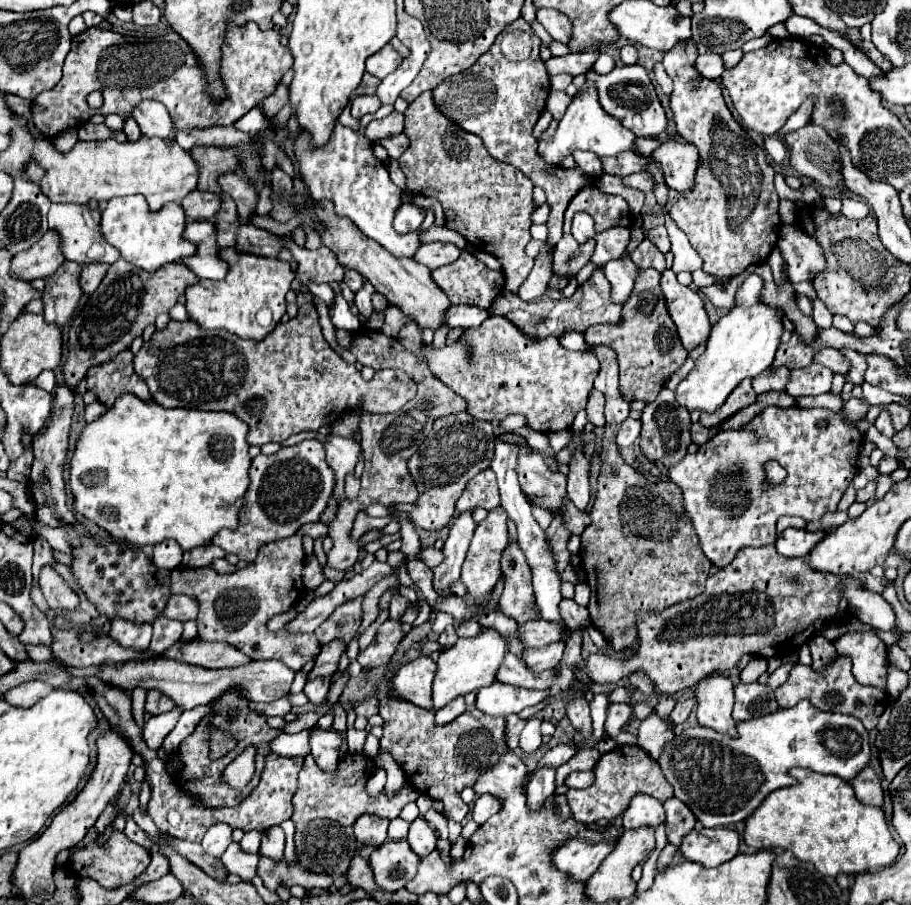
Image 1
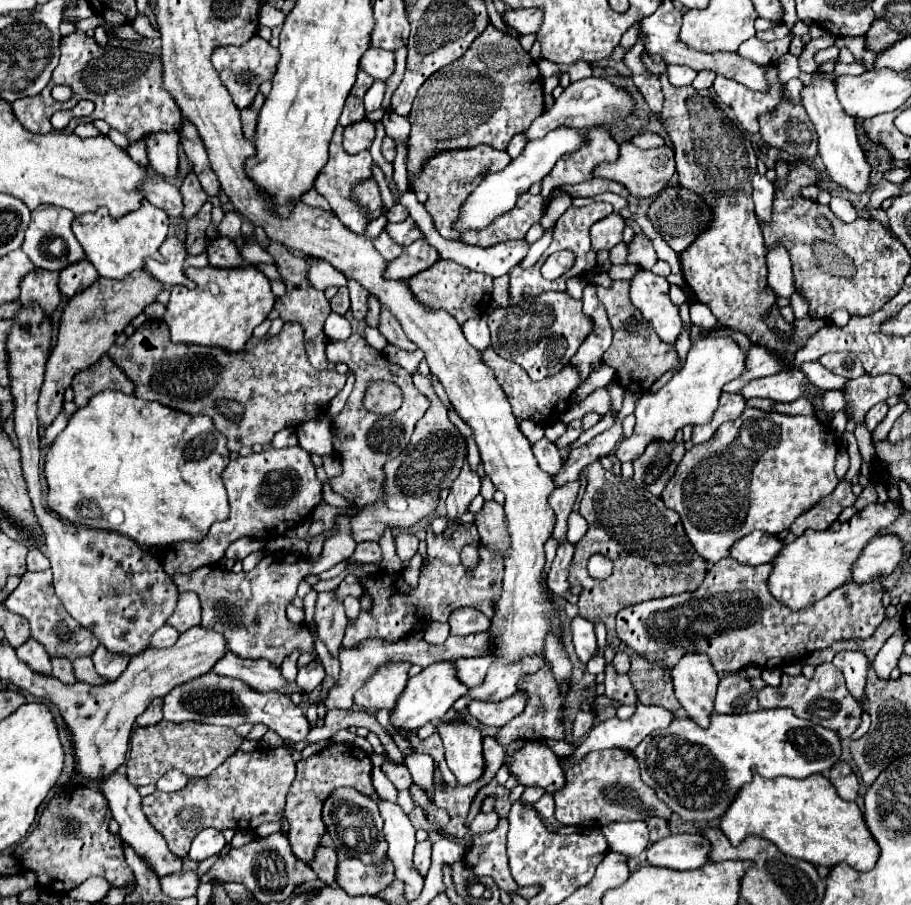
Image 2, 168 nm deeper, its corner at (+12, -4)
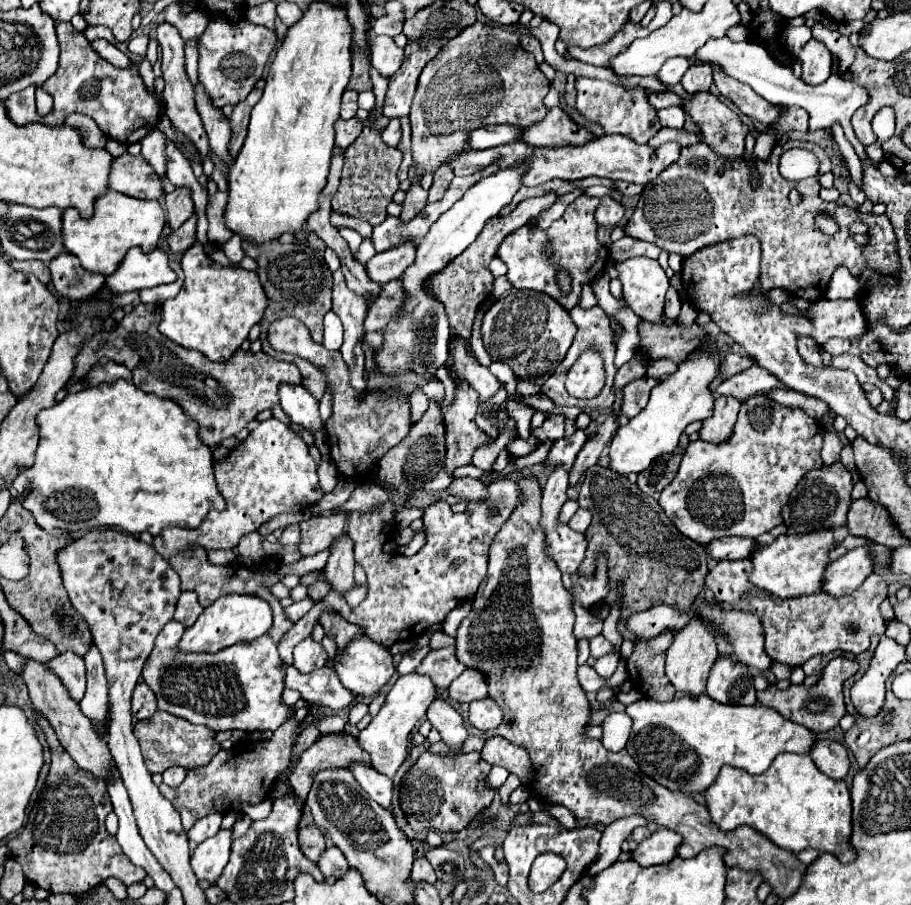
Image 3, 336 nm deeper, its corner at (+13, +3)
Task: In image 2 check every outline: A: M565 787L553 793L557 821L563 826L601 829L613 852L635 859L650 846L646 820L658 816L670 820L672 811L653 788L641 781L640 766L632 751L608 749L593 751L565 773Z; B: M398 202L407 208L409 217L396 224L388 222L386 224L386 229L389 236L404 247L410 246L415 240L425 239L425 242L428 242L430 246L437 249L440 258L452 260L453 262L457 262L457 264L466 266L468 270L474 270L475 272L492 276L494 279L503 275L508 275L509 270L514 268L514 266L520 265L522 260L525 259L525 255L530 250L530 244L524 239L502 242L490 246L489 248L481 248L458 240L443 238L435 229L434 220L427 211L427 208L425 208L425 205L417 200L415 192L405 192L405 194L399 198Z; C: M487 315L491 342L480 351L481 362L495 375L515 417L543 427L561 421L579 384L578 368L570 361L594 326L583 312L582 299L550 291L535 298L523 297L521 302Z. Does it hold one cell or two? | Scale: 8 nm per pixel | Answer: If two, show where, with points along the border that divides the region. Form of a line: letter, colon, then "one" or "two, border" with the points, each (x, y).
A: two, border (645, 821), (643, 819), (619, 820), (599, 828)
B: two, border (409, 217), (417, 227), (424, 238)
C: two, border (491, 344), (495, 351), (516, 363), (533, 380), (553, 375), (569, 363)

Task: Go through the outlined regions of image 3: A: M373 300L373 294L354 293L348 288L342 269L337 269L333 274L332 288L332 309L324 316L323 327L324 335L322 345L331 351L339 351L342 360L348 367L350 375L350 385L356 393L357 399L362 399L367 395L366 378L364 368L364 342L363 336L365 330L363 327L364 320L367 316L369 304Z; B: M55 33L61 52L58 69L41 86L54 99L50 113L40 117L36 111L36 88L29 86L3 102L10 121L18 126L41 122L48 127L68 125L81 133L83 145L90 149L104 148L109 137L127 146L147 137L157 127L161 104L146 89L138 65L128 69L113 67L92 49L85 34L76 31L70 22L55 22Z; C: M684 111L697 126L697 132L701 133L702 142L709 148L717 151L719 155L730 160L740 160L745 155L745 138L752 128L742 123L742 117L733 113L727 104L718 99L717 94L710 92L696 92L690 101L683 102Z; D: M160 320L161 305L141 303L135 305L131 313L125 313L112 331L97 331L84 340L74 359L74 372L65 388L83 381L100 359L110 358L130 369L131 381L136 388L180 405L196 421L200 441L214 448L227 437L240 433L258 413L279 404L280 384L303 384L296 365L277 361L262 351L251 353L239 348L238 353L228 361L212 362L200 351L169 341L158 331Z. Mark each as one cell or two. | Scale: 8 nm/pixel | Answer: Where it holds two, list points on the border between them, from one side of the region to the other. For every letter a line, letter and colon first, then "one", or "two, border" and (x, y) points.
A: two, border (331, 311), (341, 320), (343, 333), (339, 350)
B: two, border (65, 124), (64, 120), (72, 112), (81, 113), (88, 116), (106, 138)
C: one
D: one

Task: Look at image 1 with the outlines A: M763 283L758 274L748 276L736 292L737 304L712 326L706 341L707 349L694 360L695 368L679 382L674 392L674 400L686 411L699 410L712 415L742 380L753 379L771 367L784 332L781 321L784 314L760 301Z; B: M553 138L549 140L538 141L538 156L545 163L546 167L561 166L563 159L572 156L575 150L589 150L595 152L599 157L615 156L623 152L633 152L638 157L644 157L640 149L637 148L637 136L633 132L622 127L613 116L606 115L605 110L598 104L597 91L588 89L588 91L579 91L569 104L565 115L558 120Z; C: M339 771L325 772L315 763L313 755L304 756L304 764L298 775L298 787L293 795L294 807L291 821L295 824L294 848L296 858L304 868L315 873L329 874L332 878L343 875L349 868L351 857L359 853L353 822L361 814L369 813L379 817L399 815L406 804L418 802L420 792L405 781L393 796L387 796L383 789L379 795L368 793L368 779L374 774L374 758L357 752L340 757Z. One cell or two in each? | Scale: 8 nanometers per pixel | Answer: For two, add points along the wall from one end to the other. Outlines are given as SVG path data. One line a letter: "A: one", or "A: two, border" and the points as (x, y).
A: one
B: one
C: one

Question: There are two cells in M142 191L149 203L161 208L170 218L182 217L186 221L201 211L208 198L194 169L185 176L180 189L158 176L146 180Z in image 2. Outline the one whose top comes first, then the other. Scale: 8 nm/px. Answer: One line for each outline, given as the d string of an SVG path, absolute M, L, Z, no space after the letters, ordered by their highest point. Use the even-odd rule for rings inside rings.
M194 169L185 176L180 188L181 197L183 197L183 213L182 218L189 221L207 202L207 194L203 191L203 187L199 183Z
M152 177L142 185L142 191L149 203L161 208L170 218L182 217L183 197L180 189L161 177Z

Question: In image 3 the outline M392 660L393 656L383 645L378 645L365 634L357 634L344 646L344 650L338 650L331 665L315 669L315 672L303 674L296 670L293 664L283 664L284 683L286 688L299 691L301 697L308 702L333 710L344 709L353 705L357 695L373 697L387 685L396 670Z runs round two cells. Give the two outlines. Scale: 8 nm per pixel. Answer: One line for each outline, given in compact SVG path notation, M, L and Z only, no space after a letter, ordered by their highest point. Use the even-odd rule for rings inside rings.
M357 634L344 646L344 650L338 650L331 668L348 690L360 697L373 697L393 676L396 667L392 660L393 656L383 645L378 645L365 634Z
M283 664L283 668L285 687L299 691L308 702L339 710L353 705L356 699L357 694L342 684L330 664L308 674L300 673L293 664Z

